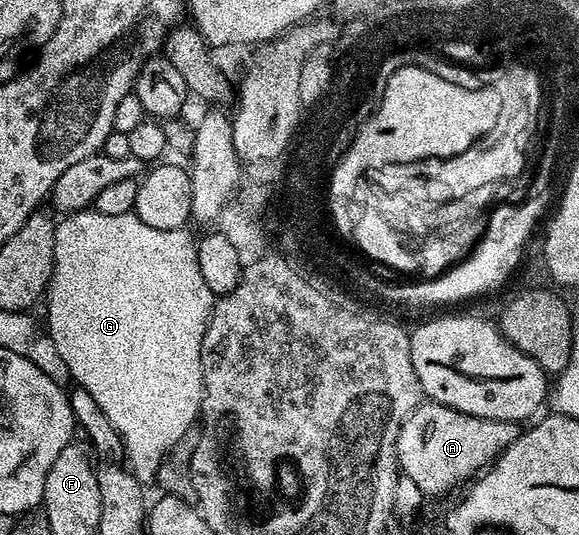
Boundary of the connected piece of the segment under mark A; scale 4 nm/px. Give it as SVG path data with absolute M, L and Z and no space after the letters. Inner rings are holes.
M423 402L399 430L397 466L400 475L411 478L411 482L419 486L422 497L445 496L452 488L460 489L488 468L507 446L511 446L511 442L515 442L515 438L521 436L522 431L522 425L512 420L475 418L451 410L451 406Z

